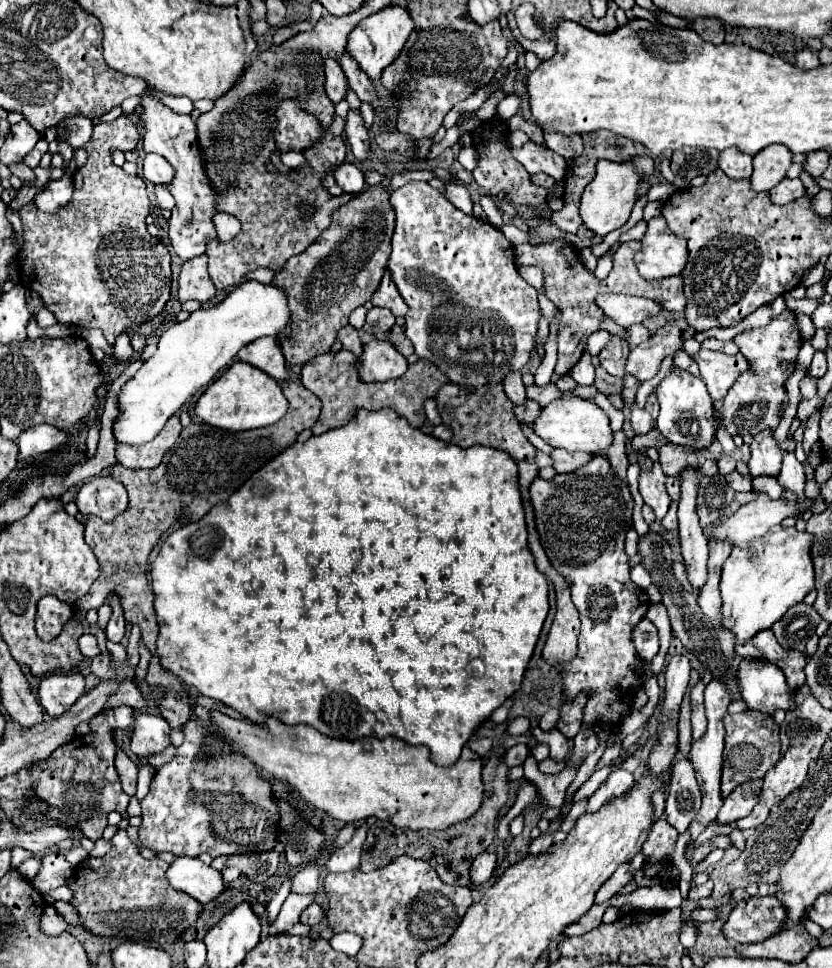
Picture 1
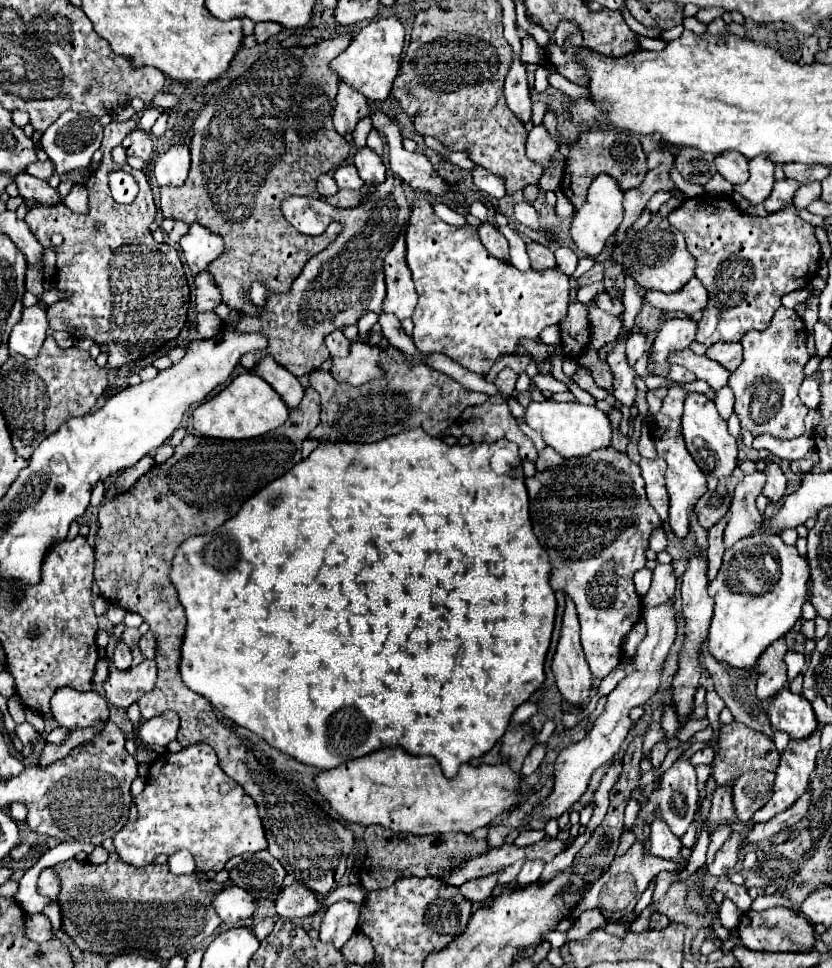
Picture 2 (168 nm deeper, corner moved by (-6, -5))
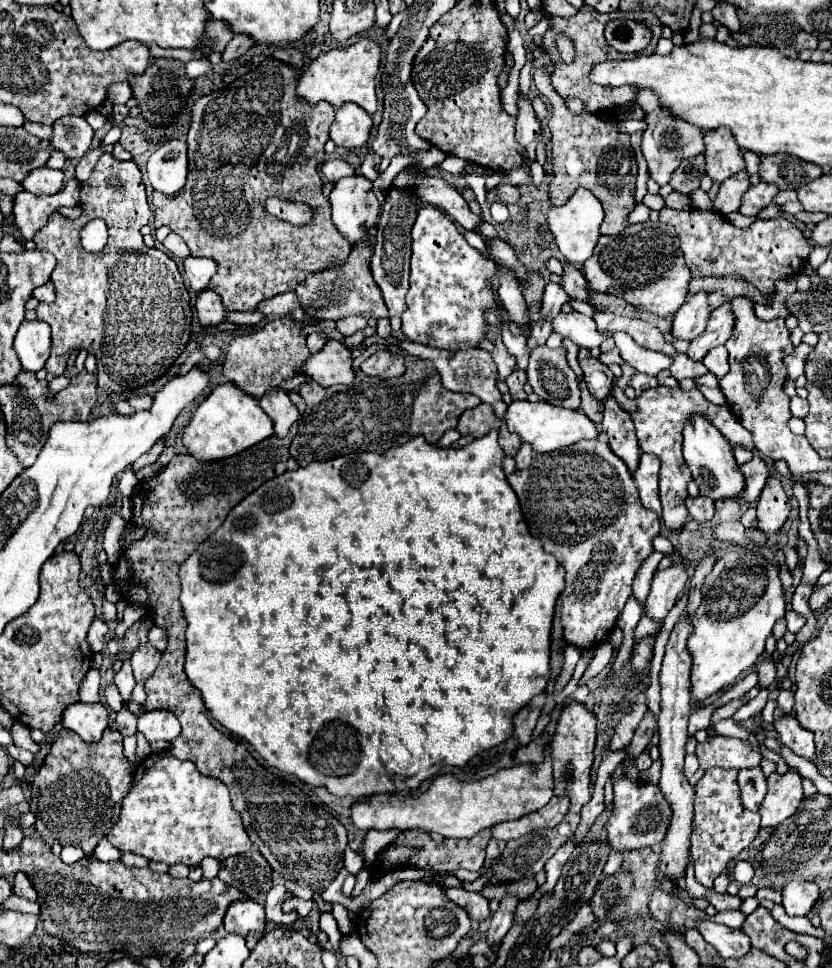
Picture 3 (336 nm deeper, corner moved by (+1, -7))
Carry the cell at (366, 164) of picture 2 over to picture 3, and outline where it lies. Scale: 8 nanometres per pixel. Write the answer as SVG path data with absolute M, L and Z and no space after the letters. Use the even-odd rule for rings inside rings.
M363 176L341 178L329 194L331 220L351 246L367 240L367 230L379 220L381 204L377 202L371 182Z

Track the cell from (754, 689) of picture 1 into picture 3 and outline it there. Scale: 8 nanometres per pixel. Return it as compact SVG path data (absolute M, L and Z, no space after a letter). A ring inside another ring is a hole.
M781 716L775 720L775 730L779 732L779 742L789 746L797 756L803 756L807 760L815 760L815 742L813 732L807 732L799 726L795 716Z

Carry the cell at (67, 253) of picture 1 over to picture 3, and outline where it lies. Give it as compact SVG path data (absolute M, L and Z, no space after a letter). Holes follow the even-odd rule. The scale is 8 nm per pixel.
M103 154L91 176L81 184L81 208L83 214L77 220L53 212L47 226L33 238L37 250L47 250L57 258L51 274L55 302L37 306L37 320L51 326L53 340L45 370L63 376L71 352L87 350L97 358L99 388L107 394L119 394L155 382L187 348L193 320L189 292L175 260L143 244L139 228L149 222L151 210L141 172L133 160L121 162ZM109 178L131 184L131 190L115 190L109 186ZM93 218L101 218L109 230L105 250L95 254L85 252L79 240L81 228Z

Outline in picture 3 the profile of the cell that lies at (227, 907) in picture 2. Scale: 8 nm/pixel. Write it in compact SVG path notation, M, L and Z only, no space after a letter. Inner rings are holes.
M239 900L233 902L225 914L225 930L233 932L233 934L255 934L257 938L263 936L265 932L265 910L261 904L253 902L253 900Z

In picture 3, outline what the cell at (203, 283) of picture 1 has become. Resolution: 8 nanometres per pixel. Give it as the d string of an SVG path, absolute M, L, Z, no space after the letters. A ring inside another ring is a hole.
M205 290L197 298L197 314L203 328L207 326L219 326L227 318L227 310L221 304L221 298L213 290Z

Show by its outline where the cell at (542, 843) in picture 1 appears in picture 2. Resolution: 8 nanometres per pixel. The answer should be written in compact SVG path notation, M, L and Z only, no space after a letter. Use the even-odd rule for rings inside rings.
M540 858L524 862L524 866L522 866L522 870L520 870L520 874L518 874L518 878L516 878L516 884L514 884L514 886L526 886L526 884L538 882L538 878L540 878L542 870L544 870L544 862L542 862Z

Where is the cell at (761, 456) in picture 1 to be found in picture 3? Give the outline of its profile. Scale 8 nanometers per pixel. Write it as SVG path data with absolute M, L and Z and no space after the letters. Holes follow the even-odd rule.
M771 476L757 500L759 530L767 532L767 534L779 532L779 528L789 518L789 512L791 512L789 498L787 498L781 482Z

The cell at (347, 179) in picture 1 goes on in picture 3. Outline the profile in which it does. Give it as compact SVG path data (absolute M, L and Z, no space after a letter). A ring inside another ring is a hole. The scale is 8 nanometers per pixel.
M331 158L331 160L325 160L321 164L321 172L325 176L327 182L337 182L345 176L353 176L355 174L355 168L347 162L347 160L341 160L341 158Z

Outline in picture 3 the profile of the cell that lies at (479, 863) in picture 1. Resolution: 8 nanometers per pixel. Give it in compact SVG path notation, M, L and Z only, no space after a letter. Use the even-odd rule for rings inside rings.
M445 886L445 894L451 902L459 904L463 910L467 910L467 914L471 916L471 920L475 922L483 922L491 916L489 912L489 900L477 892L467 892L463 888L449 888Z

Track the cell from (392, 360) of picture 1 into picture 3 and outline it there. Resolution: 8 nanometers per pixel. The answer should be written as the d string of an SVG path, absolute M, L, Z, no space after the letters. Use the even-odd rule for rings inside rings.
M331 338L325 342L325 348L321 348L321 352L309 356L305 366L301 366L301 374L313 378L321 386L349 386L355 380L351 362L353 360L347 346Z

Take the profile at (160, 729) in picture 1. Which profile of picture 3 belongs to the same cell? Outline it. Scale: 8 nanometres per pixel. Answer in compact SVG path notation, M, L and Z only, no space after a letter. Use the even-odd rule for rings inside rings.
M151 710L139 716L137 720L137 730L149 740L175 740L181 732L179 720L169 712L169 710Z

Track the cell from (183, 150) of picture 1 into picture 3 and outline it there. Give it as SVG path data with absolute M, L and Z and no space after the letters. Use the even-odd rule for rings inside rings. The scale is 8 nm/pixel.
M195 256L185 258L183 264L185 264L185 274L189 278L193 292L199 294L207 290L211 276L217 272L217 264L211 258L195 258Z

